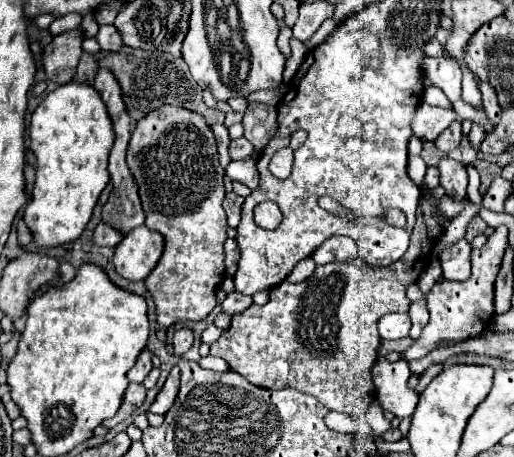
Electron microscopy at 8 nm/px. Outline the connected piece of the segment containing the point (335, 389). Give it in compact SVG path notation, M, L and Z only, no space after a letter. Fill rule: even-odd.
M428 167L424 177L423 192L416 213L416 225L410 237L410 247L396 263L388 267L370 267L362 257L354 259L354 263L328 263L318 265L316 271L302 283L284 281L270 291L270 301L262 307L252 305L242 315L232 317L228 331L210 345L210 355L222 357L230 371L246 377L252 385L266 389L282 389L292 387L296 391L314 395L326 409L342 411L352 417L364 417L368 405L372 403L374 383L372 383L372 367L378 359L380 339L376 335L376 323L382 315L394 311L408 311L410 301L406 297L406 287L416 283L418 275L426 269L426 263L432 259L432 247L442 233L442 221L436 215L436 209L430 205L428 191L439 186L439 171L436 167Z

